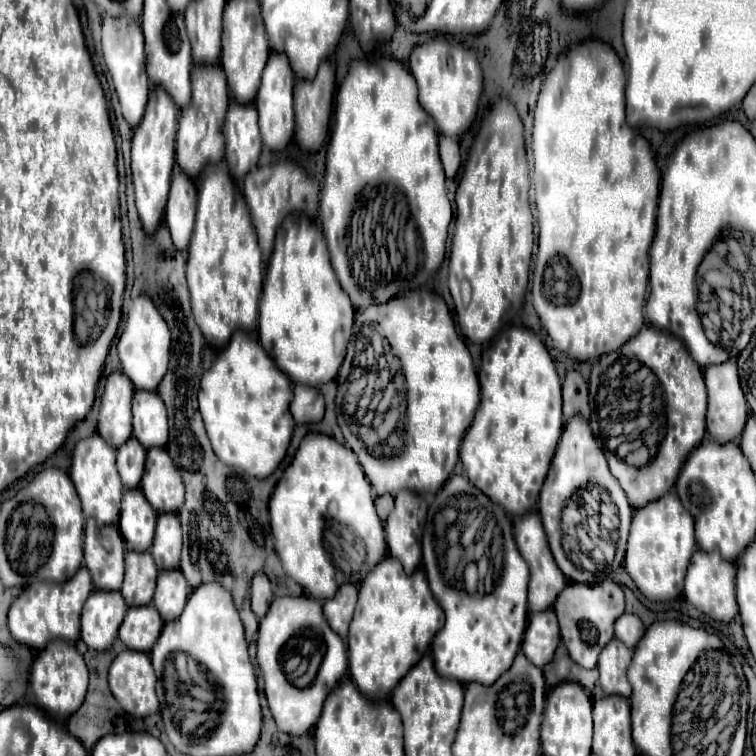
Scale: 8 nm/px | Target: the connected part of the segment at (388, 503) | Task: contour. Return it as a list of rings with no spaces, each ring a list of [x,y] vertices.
[[[384,495],[384,497],[378,497],[376,499],[376,511],[378,511],[378,517],[382,521],[386,521],[386,517],[392,511],[392,507],[394,507],[394,497],[392,495]]]

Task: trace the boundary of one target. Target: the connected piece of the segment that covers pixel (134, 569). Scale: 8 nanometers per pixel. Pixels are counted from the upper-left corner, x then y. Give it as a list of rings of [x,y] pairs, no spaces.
[[[126,553],[126,575],[120,589],[128,607],[148,605],[154,597],[158,569],[150,553]]]

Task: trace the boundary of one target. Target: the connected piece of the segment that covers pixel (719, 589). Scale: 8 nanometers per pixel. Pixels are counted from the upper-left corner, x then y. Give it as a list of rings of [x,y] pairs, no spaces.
[[[696,551],[692,555],[690,565],[688,565],[686,583],[684,583],[684,597],[688,603],[692,603],[698,611],[712,617],[714,621],[728,623],[738,615],[736,595],[734,595],[734,579],[736,579],[736,567],[730,561],[724,561],[718,553]]]

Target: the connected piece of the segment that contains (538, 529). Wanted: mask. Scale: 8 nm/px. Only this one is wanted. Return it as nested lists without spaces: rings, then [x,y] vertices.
[[[528,513],[524,517],[518,517],[514,521],[514,539],[520,555],[530,567],[530,583],[528,583],[528,609],[532,613],[542,613],[544,609],[550,609],[558,597],[558,593],[566,587],[566,577],[560,573],[558,565],[554,563],[554,557],[548,549],[546,533],[544,527],[540,525],[540,515],[538,513]]]

